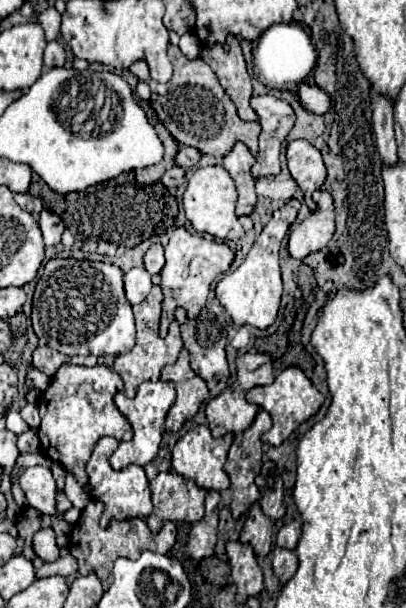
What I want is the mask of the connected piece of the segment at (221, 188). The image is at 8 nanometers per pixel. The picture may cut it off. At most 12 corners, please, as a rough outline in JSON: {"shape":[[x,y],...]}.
{"shape":[[221,166],[199,168],[183,194],[197,232],[239,240],[237,192]]}

